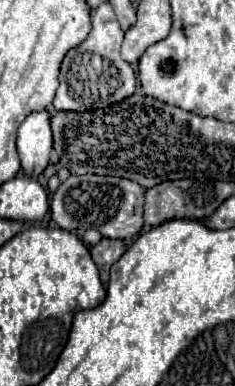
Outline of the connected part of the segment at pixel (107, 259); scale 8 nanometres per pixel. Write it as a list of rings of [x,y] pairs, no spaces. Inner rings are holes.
[[[102,238],[96,246],[90,248],[104,284],[108,284],[110,266],[124,254],[124,250],[126,250],[126,244],[122,240],[110,240],[110,238]]]

